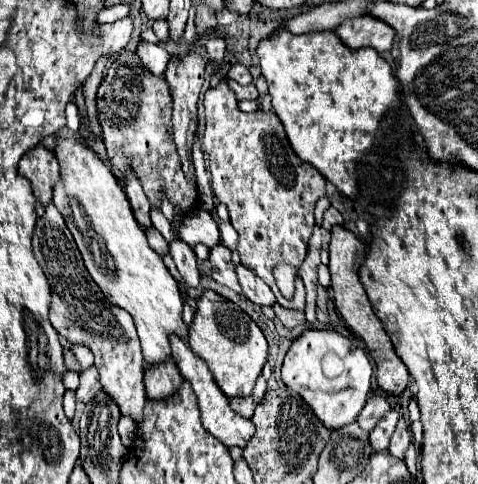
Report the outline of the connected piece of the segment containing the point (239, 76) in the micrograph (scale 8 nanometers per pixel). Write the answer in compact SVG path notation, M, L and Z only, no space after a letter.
M233 64L231 70L229 70L229 74L227 74L227 78L233 78L239 84L249 84L253 80L251 72L243 64Z

